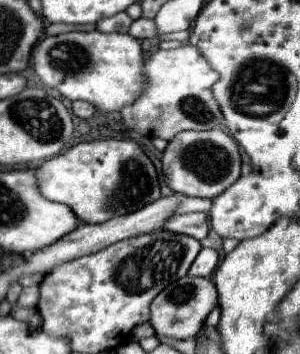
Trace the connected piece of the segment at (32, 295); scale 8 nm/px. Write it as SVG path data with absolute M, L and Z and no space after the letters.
M24 287L18 303L24 307L34 307L38 303L38 287Z

